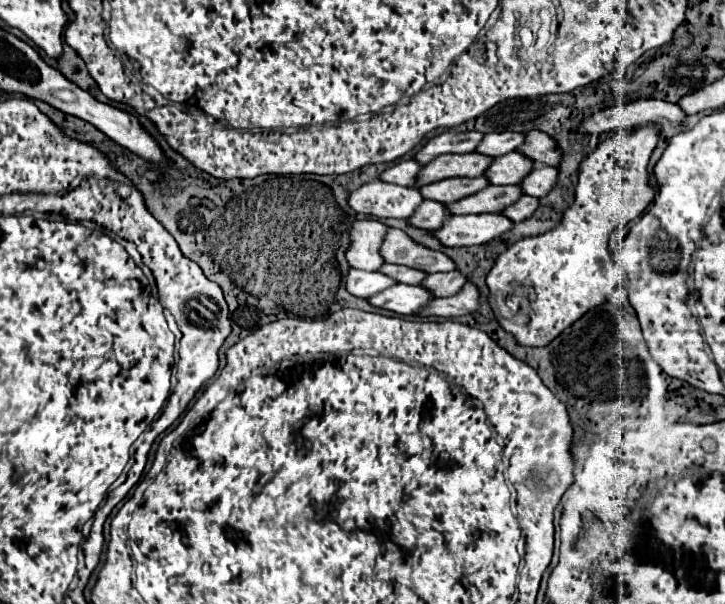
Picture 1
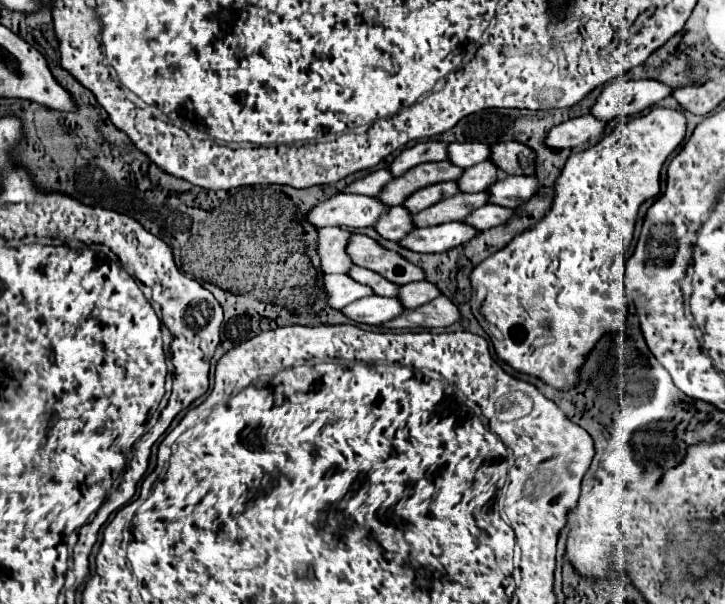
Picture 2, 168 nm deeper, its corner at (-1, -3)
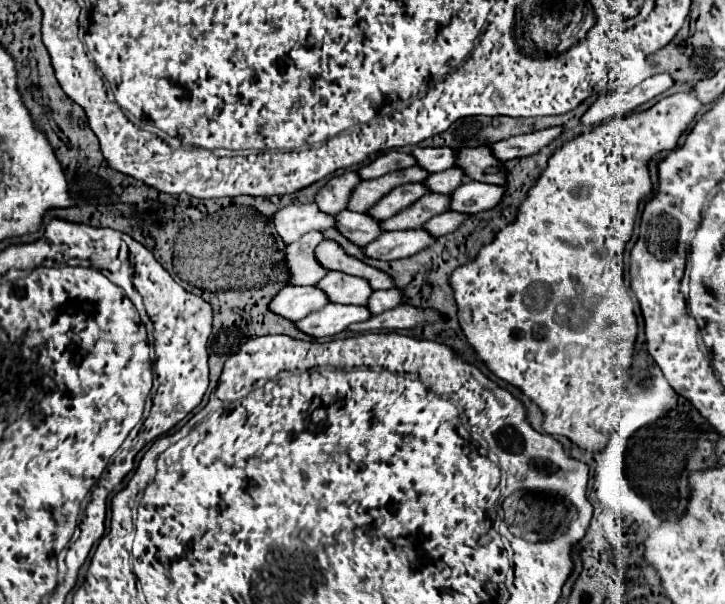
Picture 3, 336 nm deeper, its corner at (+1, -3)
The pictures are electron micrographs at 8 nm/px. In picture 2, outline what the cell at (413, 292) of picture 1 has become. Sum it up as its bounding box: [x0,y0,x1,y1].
[342,296,404,324]

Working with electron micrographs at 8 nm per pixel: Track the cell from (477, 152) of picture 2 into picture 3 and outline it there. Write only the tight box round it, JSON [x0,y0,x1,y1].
[410,148,454,172]

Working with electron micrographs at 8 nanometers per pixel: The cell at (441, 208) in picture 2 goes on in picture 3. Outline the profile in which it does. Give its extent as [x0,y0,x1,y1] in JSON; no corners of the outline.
[380,194,448,230]

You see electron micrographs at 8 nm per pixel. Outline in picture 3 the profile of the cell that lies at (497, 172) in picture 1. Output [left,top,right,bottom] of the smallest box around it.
[422,168,464,194]

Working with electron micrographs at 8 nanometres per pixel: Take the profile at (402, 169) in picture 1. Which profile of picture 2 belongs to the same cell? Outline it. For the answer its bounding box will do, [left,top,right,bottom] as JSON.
[344,168,392,196]

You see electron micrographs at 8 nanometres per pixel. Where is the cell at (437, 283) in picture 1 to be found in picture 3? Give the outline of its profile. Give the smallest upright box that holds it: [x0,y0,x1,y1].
[366,288,402,316]

